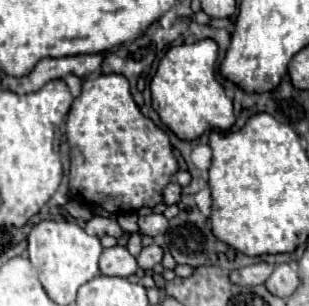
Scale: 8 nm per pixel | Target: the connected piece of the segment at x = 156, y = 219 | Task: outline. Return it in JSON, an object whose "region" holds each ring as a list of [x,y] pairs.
{"region":[[[147,214],[147,216],[139,216],[139,230],[141,234],[147,236],[159,236],[167,232],[167,218],[163,214]]]}

